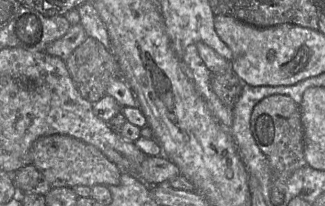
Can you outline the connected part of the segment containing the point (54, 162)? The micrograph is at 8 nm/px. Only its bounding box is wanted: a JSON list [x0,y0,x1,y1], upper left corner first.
[31,134,122,187]

